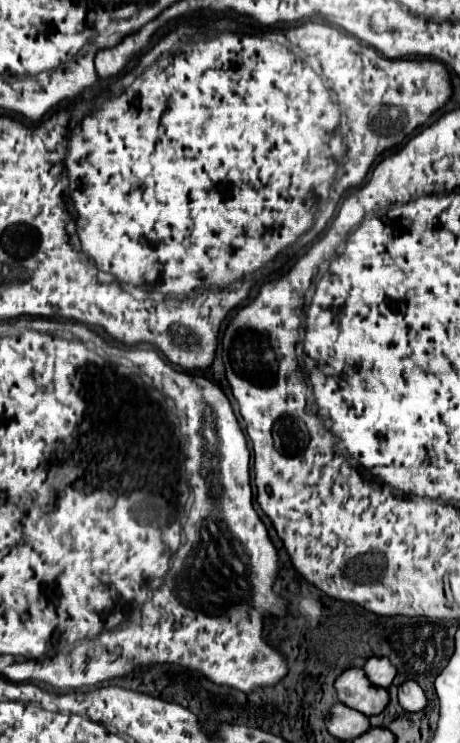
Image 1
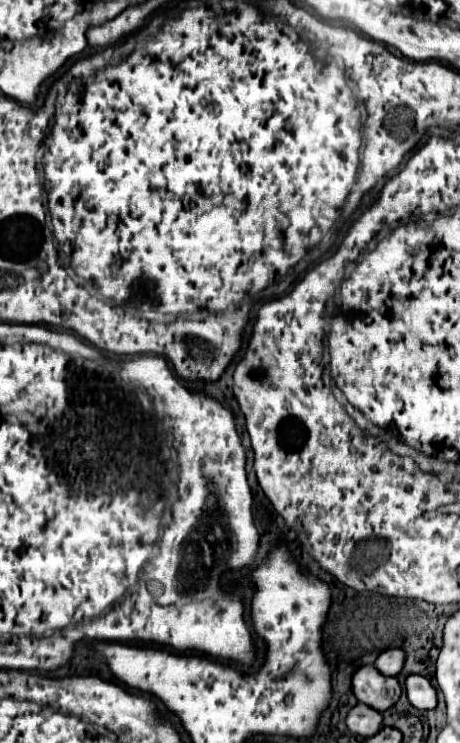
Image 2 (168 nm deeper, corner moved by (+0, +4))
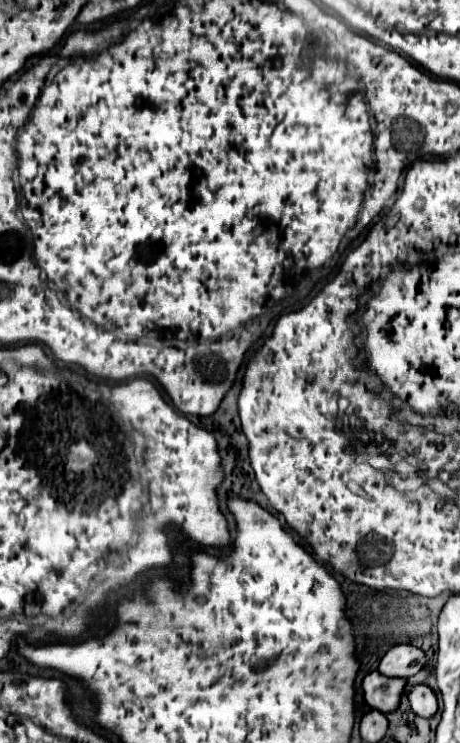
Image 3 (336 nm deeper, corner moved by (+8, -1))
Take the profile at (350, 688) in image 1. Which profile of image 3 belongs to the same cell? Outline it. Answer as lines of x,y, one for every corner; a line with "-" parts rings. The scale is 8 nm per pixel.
372,671
364,677
364,701
382,713
396,711
400,705
400,697
404,693
406,679
400,677
386,677
380,671

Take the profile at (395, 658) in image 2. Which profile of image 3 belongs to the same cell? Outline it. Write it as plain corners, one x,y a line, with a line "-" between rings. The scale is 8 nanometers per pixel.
410,643
394,645
380,661
378,671
386,677
412,677
426,667
426,653

